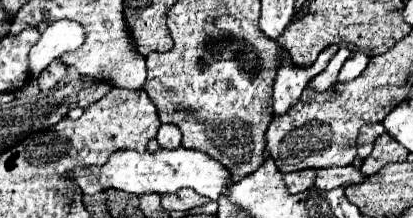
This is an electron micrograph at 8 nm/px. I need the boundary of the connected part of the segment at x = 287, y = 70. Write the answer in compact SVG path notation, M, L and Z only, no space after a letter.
M329 45L327 49L319 53L313 67L307 67L307 69L293 67L293 61L287 55L287 51L281 51L281 67L273 85L273 113L275 115L287 113L287 109L291 109L299 101L301 91L305 89L307 81L315 77L319 71L323 71L323 67L327 67L327 63L337 53L337 49L339 49L337 45Z

